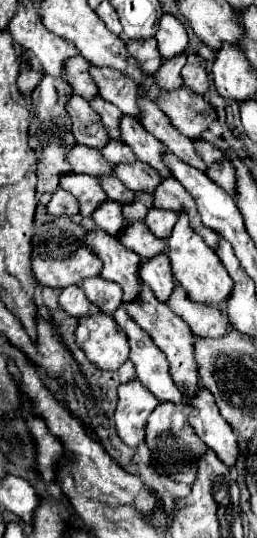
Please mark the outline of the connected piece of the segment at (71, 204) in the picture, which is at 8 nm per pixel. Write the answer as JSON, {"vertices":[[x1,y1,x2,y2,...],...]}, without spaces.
{"vertices":[[57,189,51,197,51,201,47,203,47,213,53,217,73,217,79,213,79,203,73,195,69,195,63,189]]}

